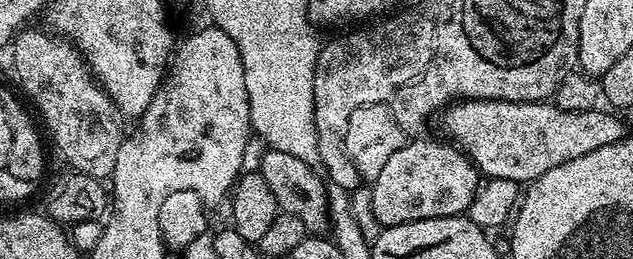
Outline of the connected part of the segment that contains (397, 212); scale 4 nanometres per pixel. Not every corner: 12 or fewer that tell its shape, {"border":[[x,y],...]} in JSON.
{"border":[[407,140],[370,189],[379,226],[460,217],[478,168],[449,140]]}

